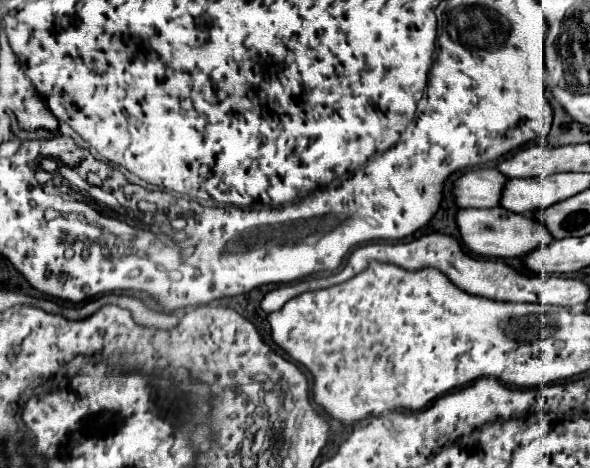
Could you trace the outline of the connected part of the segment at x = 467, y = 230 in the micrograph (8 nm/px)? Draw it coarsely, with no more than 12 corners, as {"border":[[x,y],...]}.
{"border":[[500,206],[462,208],[464,246],[486,258],[524,256],[552,242],[532,218]]}

